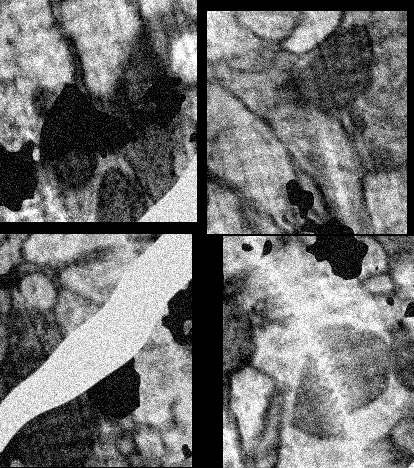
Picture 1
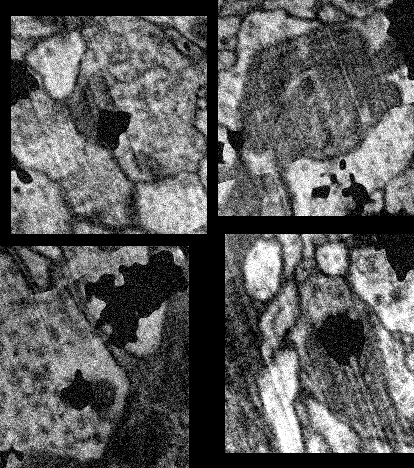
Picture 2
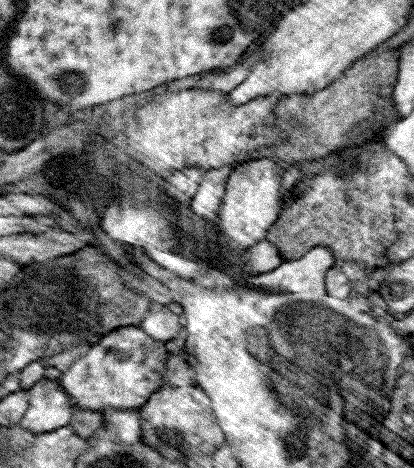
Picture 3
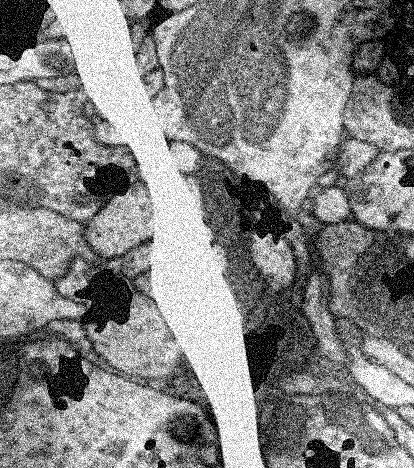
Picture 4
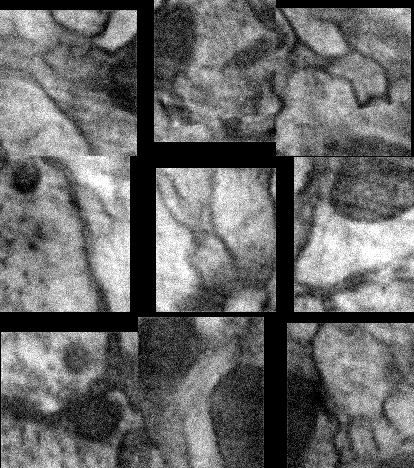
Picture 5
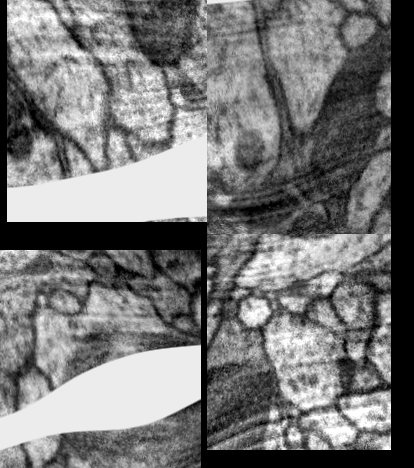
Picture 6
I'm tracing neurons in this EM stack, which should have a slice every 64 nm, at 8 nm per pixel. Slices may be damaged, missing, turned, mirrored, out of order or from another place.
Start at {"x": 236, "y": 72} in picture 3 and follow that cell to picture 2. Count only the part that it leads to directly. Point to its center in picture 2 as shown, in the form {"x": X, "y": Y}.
{"x": 39, "y": 266}

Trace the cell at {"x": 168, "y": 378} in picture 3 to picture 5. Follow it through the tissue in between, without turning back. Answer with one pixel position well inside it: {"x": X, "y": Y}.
{"x": 401, "y": 341}

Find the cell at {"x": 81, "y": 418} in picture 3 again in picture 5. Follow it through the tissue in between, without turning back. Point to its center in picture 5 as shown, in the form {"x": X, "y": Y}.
{"x": 413, "y": 378}

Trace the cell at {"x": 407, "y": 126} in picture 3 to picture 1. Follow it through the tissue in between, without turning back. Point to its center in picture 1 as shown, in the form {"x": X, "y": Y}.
{"x": 322, "y": 16}

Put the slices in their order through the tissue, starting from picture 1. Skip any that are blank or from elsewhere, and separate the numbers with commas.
1, 5, 6, 2, 4, 3

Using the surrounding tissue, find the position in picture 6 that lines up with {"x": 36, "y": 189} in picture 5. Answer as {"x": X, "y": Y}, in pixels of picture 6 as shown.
{"x": 28, "y": 159}

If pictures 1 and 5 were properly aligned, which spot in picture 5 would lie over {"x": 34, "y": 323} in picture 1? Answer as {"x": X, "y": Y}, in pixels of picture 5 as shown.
{"x": 292, "y": 352}

